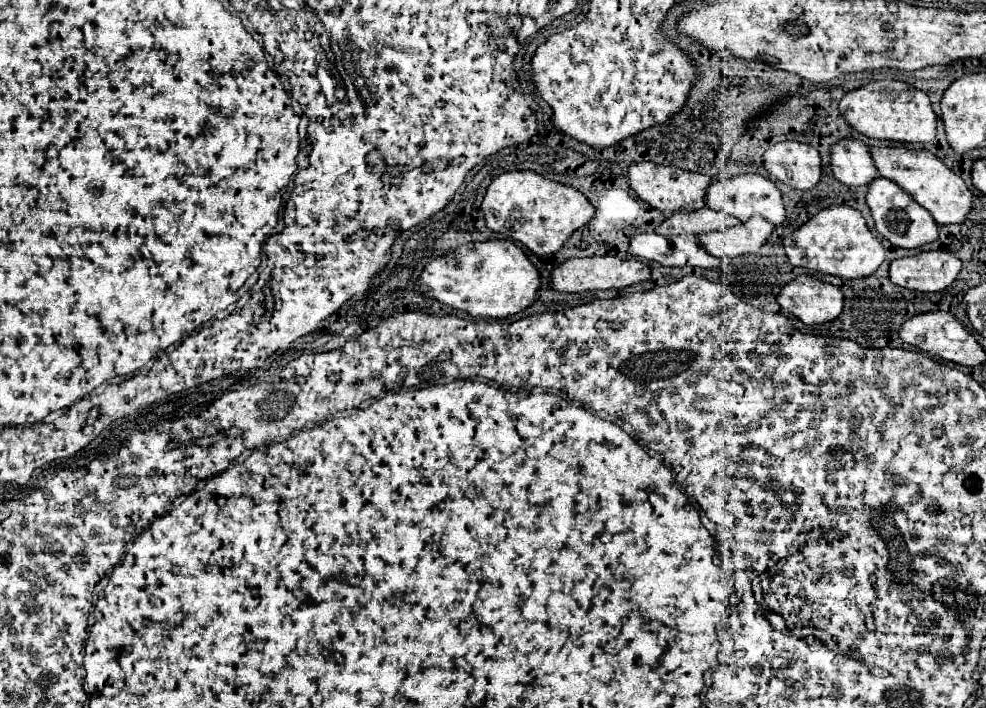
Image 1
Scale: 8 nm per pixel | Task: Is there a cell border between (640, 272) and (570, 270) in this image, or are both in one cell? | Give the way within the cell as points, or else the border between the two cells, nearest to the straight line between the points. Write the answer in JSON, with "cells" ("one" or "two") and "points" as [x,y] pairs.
{"cells":"one","points":[[606,265]]}

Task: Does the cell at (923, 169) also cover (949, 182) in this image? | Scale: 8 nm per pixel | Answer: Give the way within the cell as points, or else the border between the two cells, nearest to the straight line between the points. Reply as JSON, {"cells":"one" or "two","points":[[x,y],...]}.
{"cells":"one","points":[[936,175]]}

